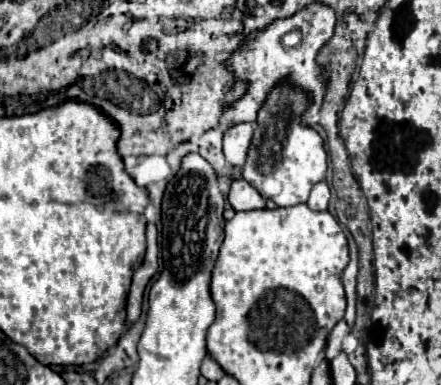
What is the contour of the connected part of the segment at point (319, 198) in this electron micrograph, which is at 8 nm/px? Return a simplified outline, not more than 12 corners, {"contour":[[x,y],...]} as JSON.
{"contour":[[313,186],[307,204],[311,210],[327,210],[329,186]]}

